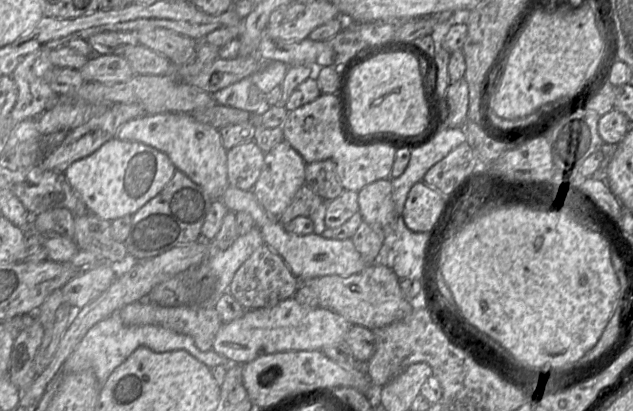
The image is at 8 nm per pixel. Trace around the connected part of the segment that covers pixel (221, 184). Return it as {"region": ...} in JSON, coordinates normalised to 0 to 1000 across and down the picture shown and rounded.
{"region":[[[253,275],[209,290],[188,309],[180,336],[234,353],[256,375],[335,482],[348,482],[362,450],[359,367],[344,314],[316,299],[295,275]]]}

